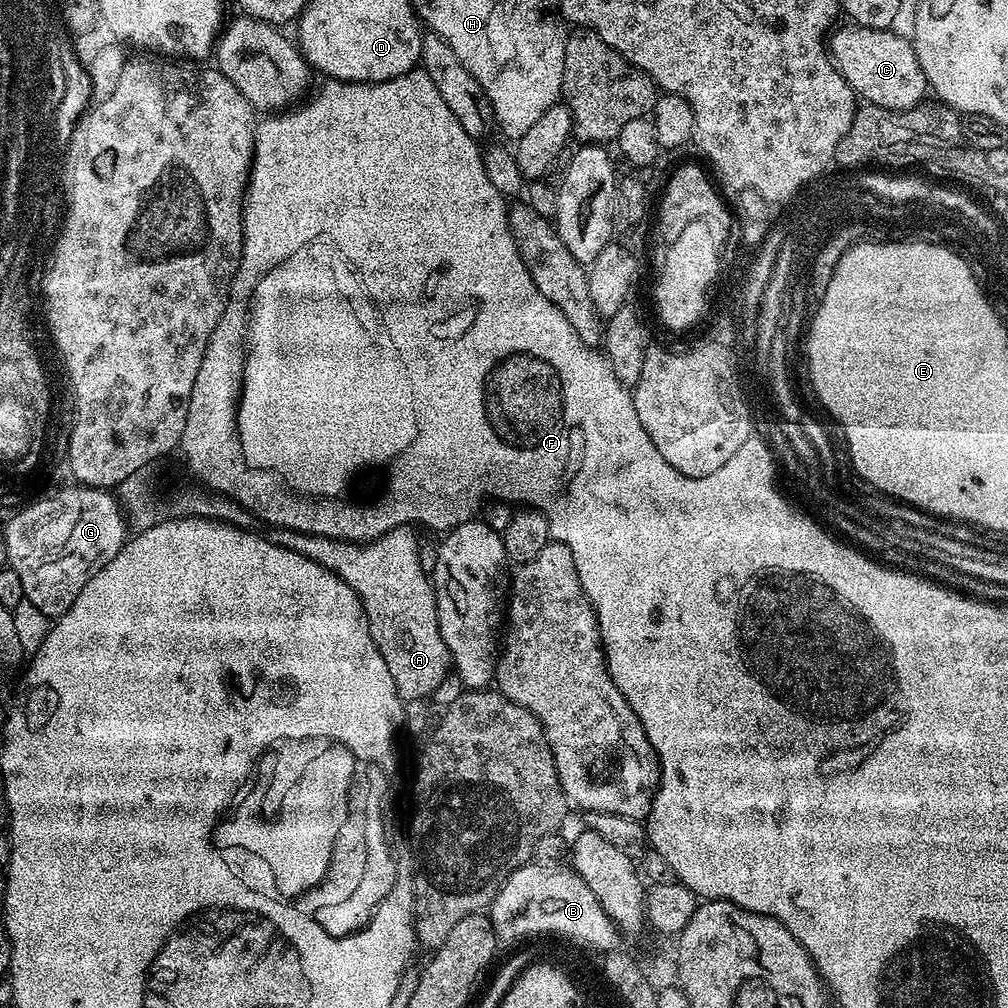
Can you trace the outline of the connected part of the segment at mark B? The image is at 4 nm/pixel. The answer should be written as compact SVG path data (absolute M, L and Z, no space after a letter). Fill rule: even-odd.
M529 862L514 869L497 890L490 905L490 915L496 933L503 933L510 942L516 942L519 936L532 936L535 932L553 932L556 936L569 936L577 940L576 944L585 949L606 953L613 951L619 945L616 943L622 939L620 929L606 914L606 910L602 910L590 886L586 886L579 874L564 862Z

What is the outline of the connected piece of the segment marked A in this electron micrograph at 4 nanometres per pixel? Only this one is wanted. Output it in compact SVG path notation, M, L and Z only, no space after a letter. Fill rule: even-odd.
M401 526L382 534L376 540L363 544L354 544L346 540L331 540L329 536L304 535L289 528L273 528L271 540L286 550L295 550L302 558L310 558L326 570L330 570L350 590L358 594L364 607L364 613L370 626L370 634L374 646L378 646L378 654L386 658L386 666L390 670L390 678L394 678L394 686L398 690L401 701L423 700L431 697L431 692L440 688L440 683L450 676L450 657L448 647L438 626L438 610L436 609L436 590L432 586L426 564L420 561L420 548L416 545L416 536L411 527Z

